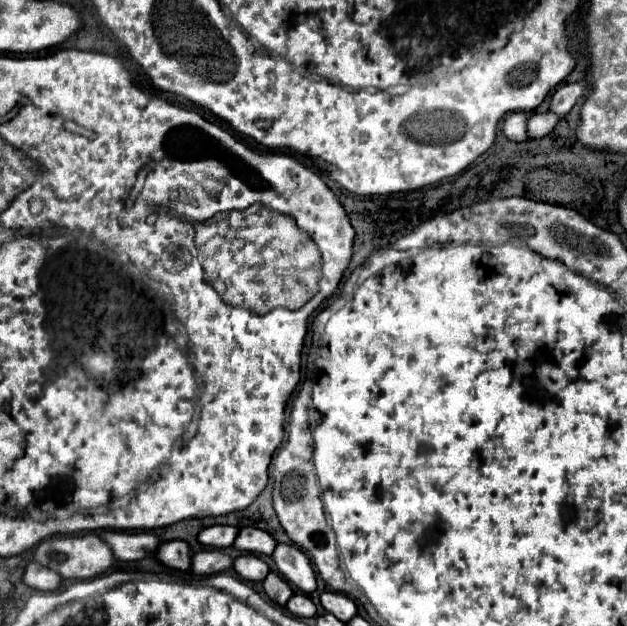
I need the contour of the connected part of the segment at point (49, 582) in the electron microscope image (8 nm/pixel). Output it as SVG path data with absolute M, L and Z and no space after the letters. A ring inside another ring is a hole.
M29 562L23 574L23 584L41 592L51 592L57 590L61 584L61 578L55 576L55 572L51 572L49 568L43 568L41 564Z

